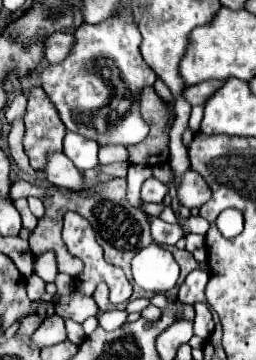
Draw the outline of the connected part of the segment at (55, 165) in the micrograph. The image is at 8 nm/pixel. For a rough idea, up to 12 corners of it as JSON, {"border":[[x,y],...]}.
{"border":[[48,153],[42,173],[46,181],[72,189],[86,189],[64,153]]}

